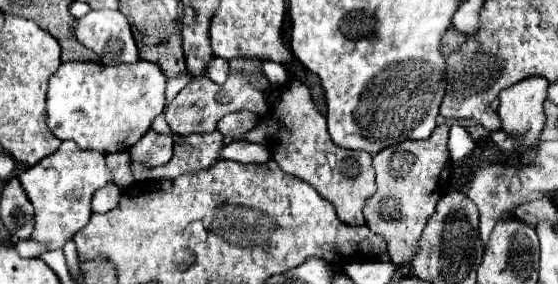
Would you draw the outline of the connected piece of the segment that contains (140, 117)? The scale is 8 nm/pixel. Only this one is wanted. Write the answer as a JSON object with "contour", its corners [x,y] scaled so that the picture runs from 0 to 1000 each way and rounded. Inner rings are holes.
{"contour":[[[163,215],[113,222],[88,278],[84,405],[88,454],[109,496],[134,496],[145,525],[177,532],[185,546],[231,532],[296,384],[299,264],[285,229],[246,215],[231,229],[181,229]]]}

